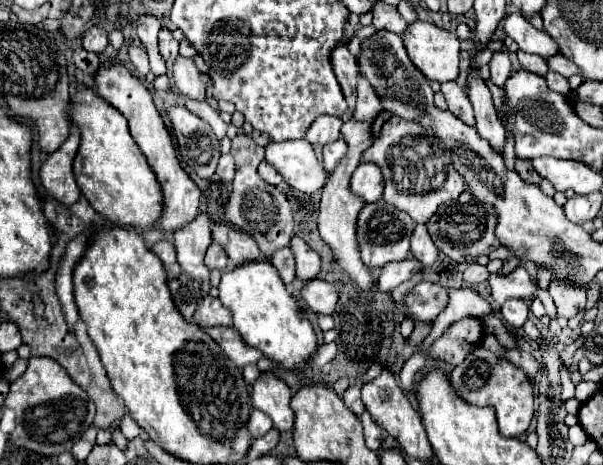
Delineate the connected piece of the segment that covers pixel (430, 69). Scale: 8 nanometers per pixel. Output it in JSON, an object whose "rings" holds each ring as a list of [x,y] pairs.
{"rings":[[[415,21],[411,23],[403,33],[403,43],[407,49],[407,55],[411,63],[417,65],[417,69],[429,79],[429,81],[455,81],[459,77],[459,37],[455,33],[449,33],[445,29],[439,29],[431,23]]]}

